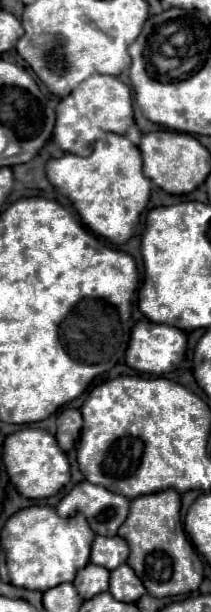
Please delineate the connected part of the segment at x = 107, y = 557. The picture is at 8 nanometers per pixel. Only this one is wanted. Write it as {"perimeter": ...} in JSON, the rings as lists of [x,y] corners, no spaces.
{"perimeter":[[[96,537],[92,543],[90,561],[94,565],[102,565],[106,569],[116,569],[128,559],[128,543],[122,537]]]}

